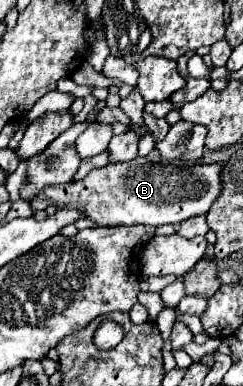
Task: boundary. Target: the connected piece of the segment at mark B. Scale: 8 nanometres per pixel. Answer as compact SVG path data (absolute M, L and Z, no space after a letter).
M135 158L131 162L107 164L105 168L91 170L85 180L69 182L63 186L49 186L41 190L33 200L33 210L45 210L47 206L57 208L81 208L87 212L87 218L99 222L101 226L131 226L131 224L149 224L149 226L163 226L163 224L179 224L187 218L207 214L211 204L219 198L221 188L221 170L223 164L197 164L197 166L175 166L169 162L151 162L147 158Z

